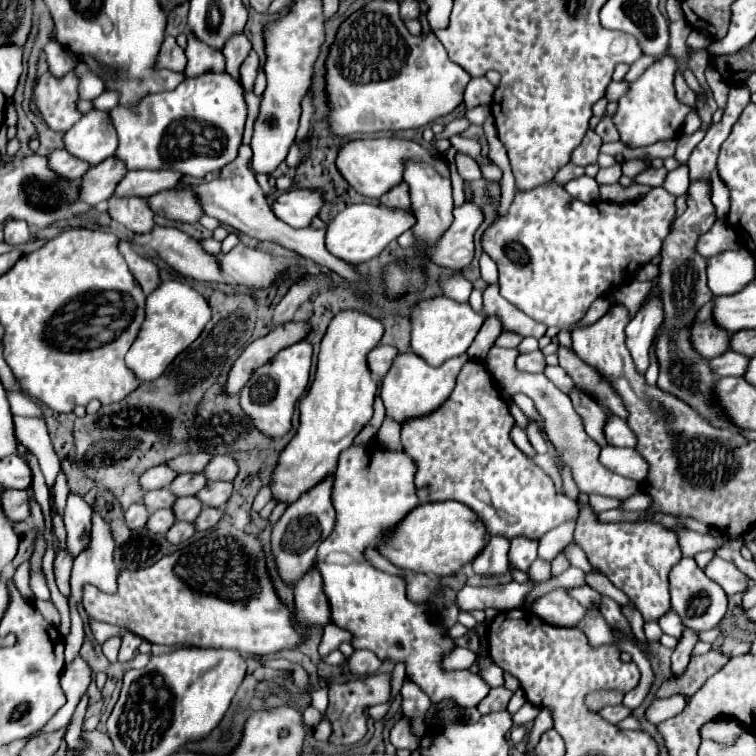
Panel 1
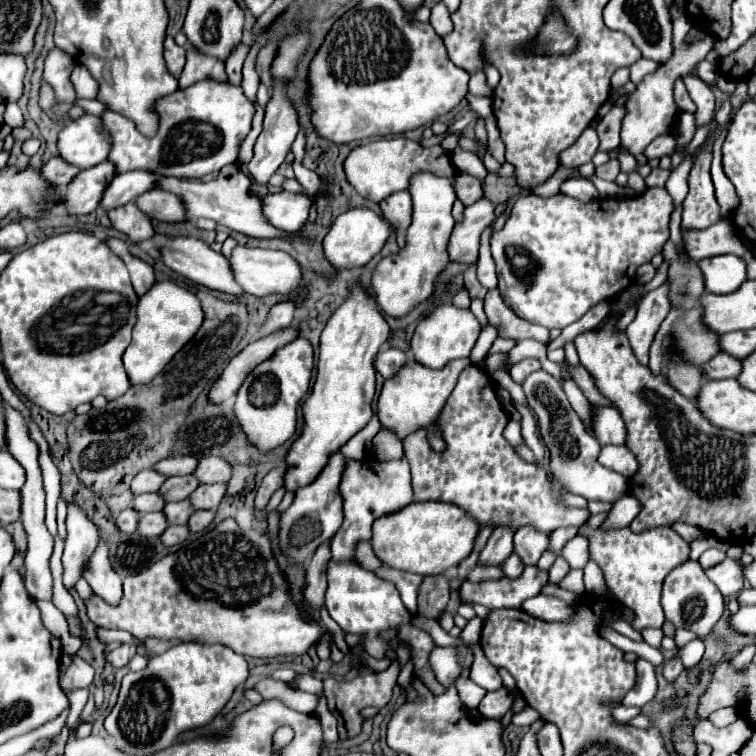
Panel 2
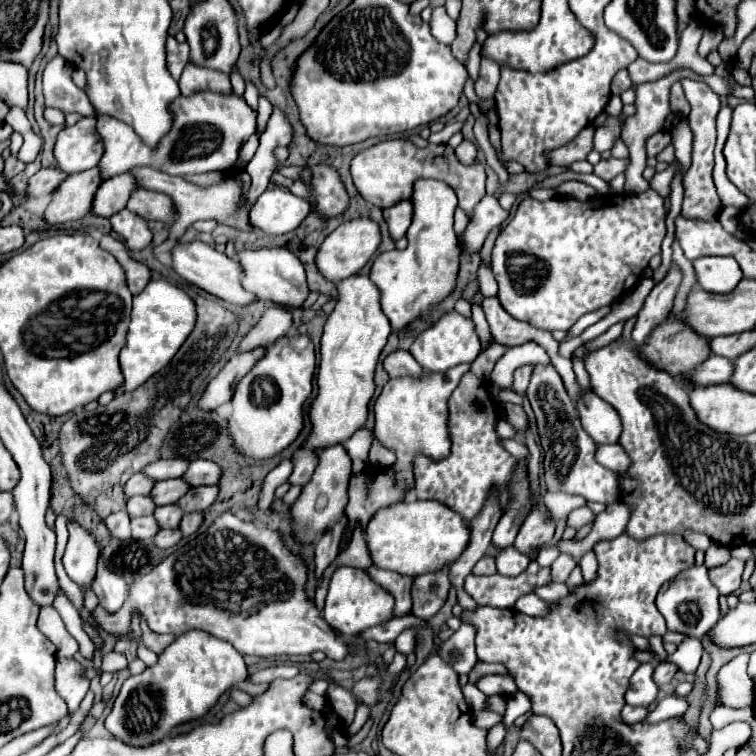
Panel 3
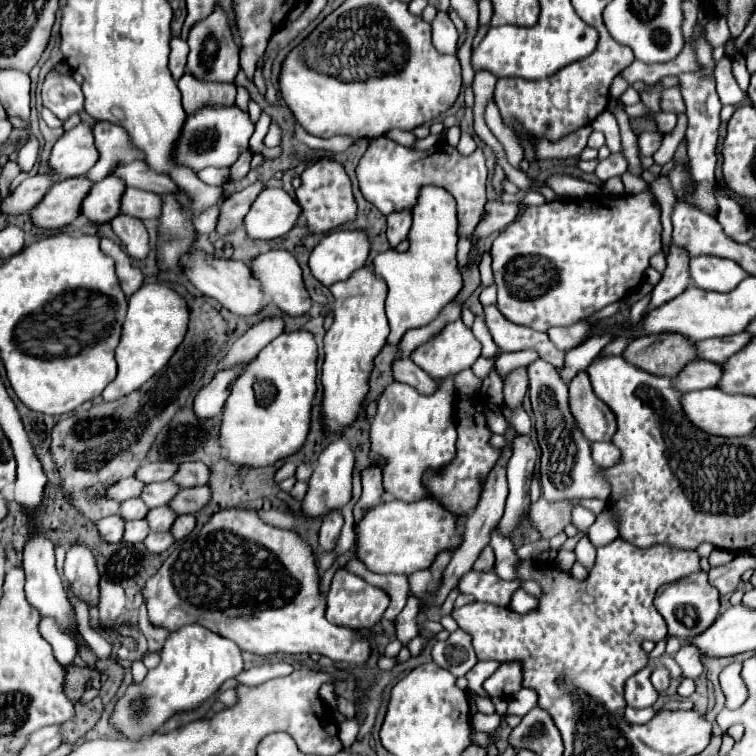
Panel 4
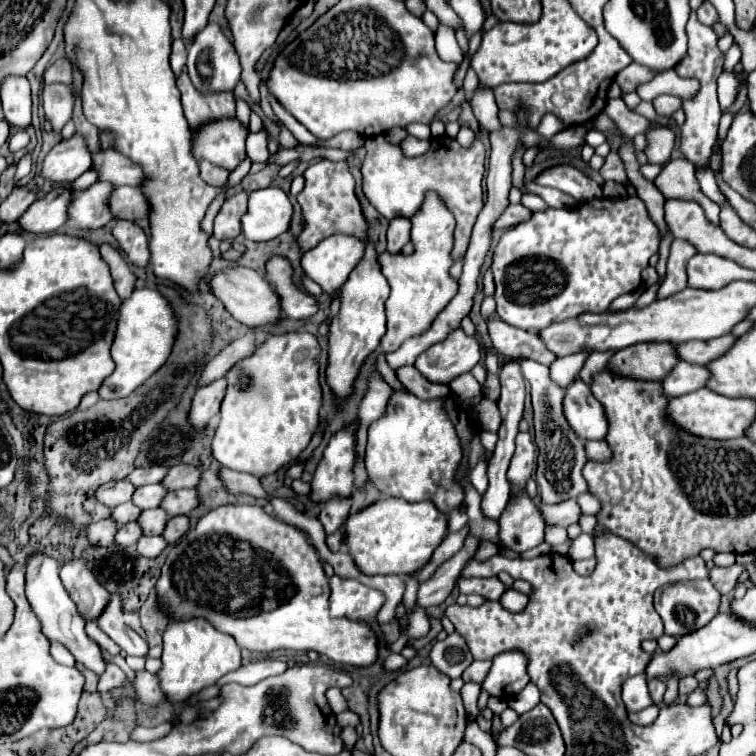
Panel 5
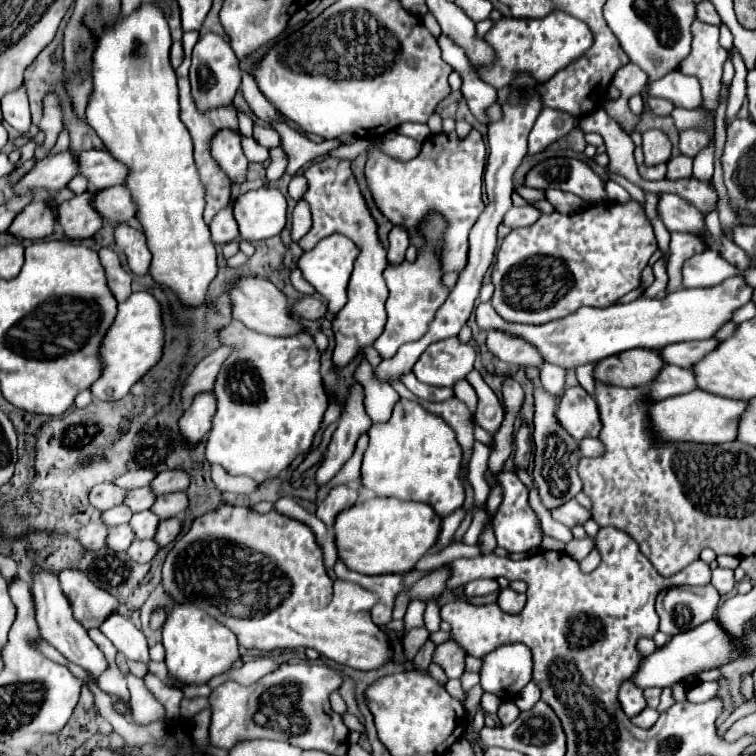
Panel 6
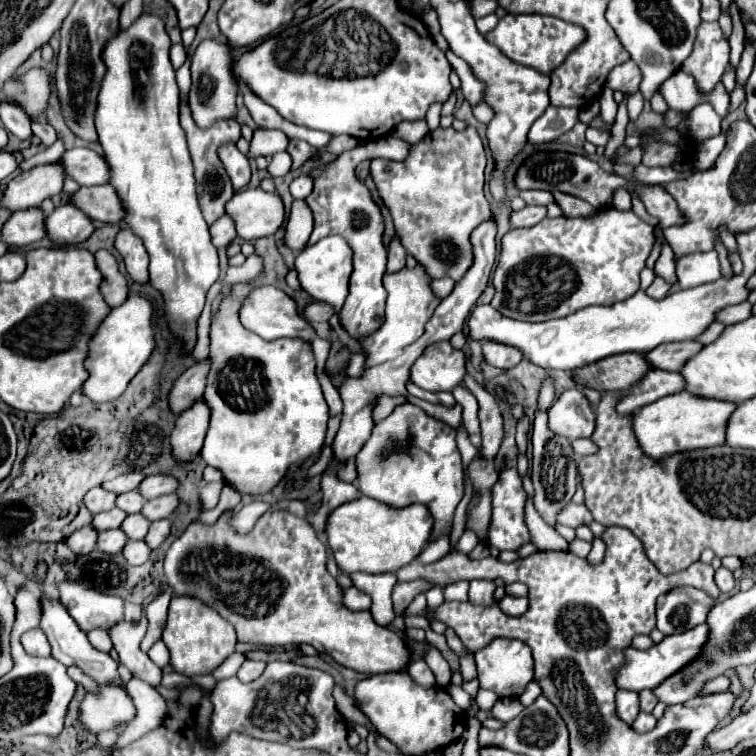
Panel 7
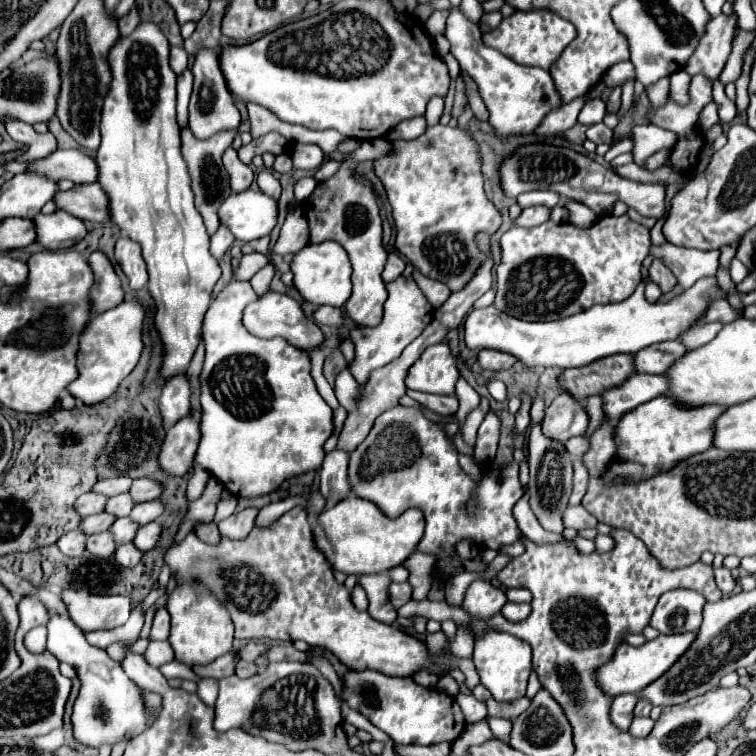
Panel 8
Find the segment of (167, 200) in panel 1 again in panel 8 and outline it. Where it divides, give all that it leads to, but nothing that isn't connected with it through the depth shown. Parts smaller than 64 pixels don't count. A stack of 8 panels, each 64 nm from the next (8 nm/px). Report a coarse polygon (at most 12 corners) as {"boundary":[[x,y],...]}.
{"boundary":[[76,184],[54,196],[56,208],[86,222],[110,222],[106,190]]}

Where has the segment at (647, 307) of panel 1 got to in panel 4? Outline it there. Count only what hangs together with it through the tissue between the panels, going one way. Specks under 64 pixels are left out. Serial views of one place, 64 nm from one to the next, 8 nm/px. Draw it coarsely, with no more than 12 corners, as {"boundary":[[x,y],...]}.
{"boundary":[[672,246],[662,280],[646,314],[676,298],[690,284],[688,252]]}

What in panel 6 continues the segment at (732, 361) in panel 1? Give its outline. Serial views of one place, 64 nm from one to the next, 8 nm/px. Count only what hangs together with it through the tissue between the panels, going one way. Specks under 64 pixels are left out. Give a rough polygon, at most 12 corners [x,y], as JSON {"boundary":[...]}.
{"boundary":[[666,366],[648,386],[652,400],[696,388],[692,368]]}

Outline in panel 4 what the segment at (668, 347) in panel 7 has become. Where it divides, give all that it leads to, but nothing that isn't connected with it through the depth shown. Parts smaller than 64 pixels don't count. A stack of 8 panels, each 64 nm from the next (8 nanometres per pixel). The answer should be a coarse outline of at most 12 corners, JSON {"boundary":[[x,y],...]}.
{"boundary":[[742,332],[696,344],[702,360],[726,362],[752,340]]}

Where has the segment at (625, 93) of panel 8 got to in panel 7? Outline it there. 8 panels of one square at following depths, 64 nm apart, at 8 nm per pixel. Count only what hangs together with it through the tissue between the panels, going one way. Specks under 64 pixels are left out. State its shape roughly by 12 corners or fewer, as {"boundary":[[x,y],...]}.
{"boundary":[[628,97],[618,105],[611,129],[612,137],[605,146],[608,160],[624,143],[629,123]]}

